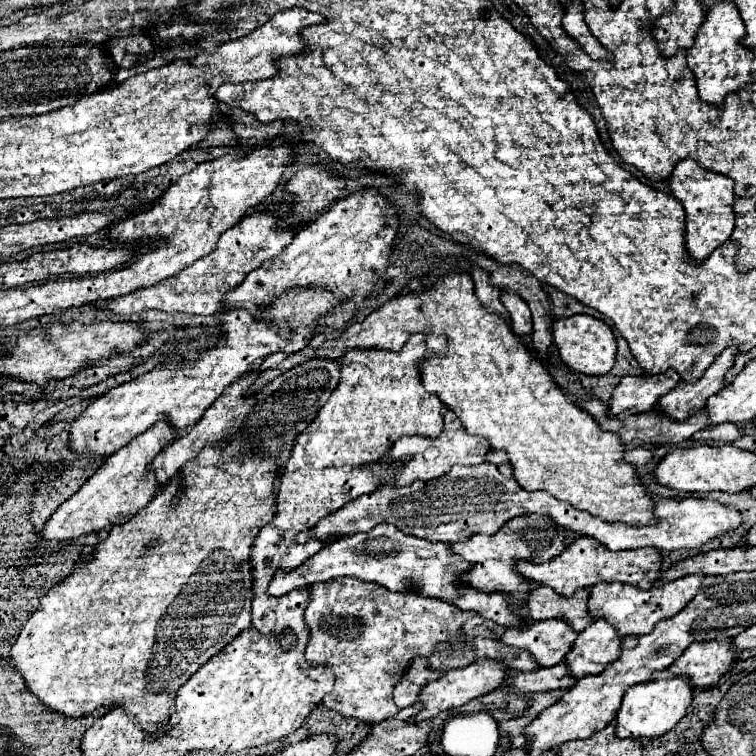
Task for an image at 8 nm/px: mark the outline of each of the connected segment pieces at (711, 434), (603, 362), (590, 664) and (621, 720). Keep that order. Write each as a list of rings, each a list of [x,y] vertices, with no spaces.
[[[725,423],[725,425],[717,425],[717,427],[707,427],[705,431],[697,433],[695,439],[701,439],[701,441],[733,443],[735,439],[739,439],[739,427],[733,425],[733,423]]]
[[[571,315],[571,317],[555,319],[553,321],[553,343],[559,351],[563,365],[575,373],[603,375],[603,373],[609,373],[615,363],[617,343],[615,343],[611,327],[591,315]]]
[[[593,621],[579,633],[565,657],[569,675],[575,679],[581,679],[589,673],[597,675],[607,663],[613,663],[619,657],[619,643],[621,637],[607,621]]]
[[[681,675],[657,677],[651,683],[639,683],[639,685],[631,687],[623,695],[623,703],[615,715],[617,737],[629,737],[629,739],[663,737],[687,715],[687,707],[691,703],[691,697],[693,697],[693,689],[687,683],[687,679]]]

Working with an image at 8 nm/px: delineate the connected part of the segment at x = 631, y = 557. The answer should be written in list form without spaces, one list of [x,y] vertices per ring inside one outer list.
[[[579,537],[575,539],[563,555],[557,555],[541,565],[529,563],[527,559],[519,559],[515,563],[515,571],[523,575],[525,579],[531,579],[539,585],[547,585],[559,595],[573,595],[579,589],[593,587],[599,581],[619,581],[633,585],[637,589],[649,589],[655,579],[659,579],[659,567],[661,565],[661,553],[657,549],[637,549],[637,551],[609,551],[601,543],[597,543],[591,537]]]

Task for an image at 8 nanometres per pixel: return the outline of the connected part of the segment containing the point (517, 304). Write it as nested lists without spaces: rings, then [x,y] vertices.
[[[503,291],[501,293],[501,303],[507,307],[511,315],[511,329],[515,335],[525,335],[531,333],[531,311],[525,303],[525,299],[513,291]]]

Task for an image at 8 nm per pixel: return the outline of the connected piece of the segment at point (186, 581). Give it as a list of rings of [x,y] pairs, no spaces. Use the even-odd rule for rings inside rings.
[[[207,447],[207,451],[203,451],[203,455],[199,455],[199,459],[195,463],[191,463],[191,467],[183,467],[185,495],[181,497],[179,503],[171,501],[173,495],[179,491],[177,483],[171,483],[171,487],[163,487],[163,491],[157,493],[155,499],[145,509],[141,509],[135,517],[131,517],[131,521],[127,521],[125,525],[113,527],[109,531],[107,539],[95,545],[93,561],[89,565],[77,565],[59,585],[55,585],[41,599],[39,609],[23,625],[15,645],[11,647],[9,659],[15,667],[15,671],[21,673],[29,693],[33,693],[47,709],[51,709],[63,717],[87,717],[101,707],[105,707],[105,709],[123,707],[125,713],[131,715],[131,719],[137,721],[143,731],[149,733],[149,731],[163,729],[163,725],[169,721],[169,717],[177,713],[175,711],[175,697],[177,697],[179,687],[191,675],[195,675],[199,671],[199,667],[203,667],[213,655],[221,653],[227,647],[227,643],[231,643],[241,631],[251,627],[253,583],[249,577],[251,565],[247,561],[249,561],[253,539],[257,537],[261,527],[267,525],[269,519],[275,515],[275,487],[273,487],[275,473],[277,473],[275,463],[271,463],[267,459],[243,459],[243,463],[239,463],[239,459],[223,461],[219,457],[219,447]],[[151,539],[157,539],[157,545],[153,549],[145,551],[145,545]]]

